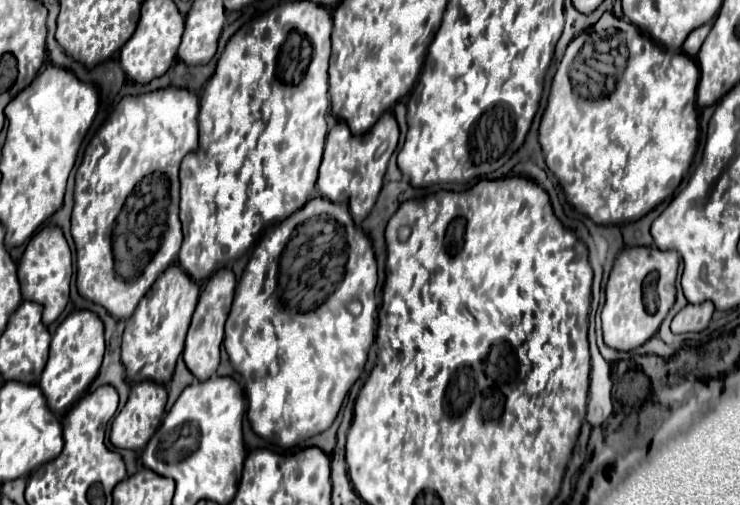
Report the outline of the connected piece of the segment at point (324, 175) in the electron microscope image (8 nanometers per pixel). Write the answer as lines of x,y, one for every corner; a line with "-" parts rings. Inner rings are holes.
385,113
373,125
373,129
363,133
363,137
351,135
351,131
347,129
347,125
343,125
343,121
339,121
327,135
317,187
325,199
329,199
333,203
347,203
355,225
363,223
363,219
369,215
369,211
373,209
373,205
377,201
377,195
383,185
387,161
397,147
397,139
399,139
399,125
391,113
-
385,141
389,143
387,151
379,159
375,159
375,151

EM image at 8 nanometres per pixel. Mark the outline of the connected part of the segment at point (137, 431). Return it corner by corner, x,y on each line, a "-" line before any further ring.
143,381
131,387
131,395
123,411
113,419
111,423
111,443
119,449
131,449
131,451
141,451
161,425
163,413
165,413
165,403
167,403
167,391
163,385
155,385
153,381

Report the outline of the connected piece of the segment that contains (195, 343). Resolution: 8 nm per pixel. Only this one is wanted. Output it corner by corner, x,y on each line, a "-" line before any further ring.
221,269
219,273
215,273
215,277
211,277
211,281
205,283
205,289
199,297
189,333
187,333
187,341
185,341
185,351
183,351
183,359
187,369
199,379
199,381
207,381
219,367
219,353
221,353
221,343
223,343
223,327
227,321
227,315
231,311
231,303
233,303
233,293
235,293
235,275
231,269

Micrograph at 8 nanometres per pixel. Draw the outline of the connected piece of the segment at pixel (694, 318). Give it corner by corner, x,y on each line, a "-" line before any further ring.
705,301
701,305
687,305
683,307
673,323
671,323
671,331
673,333
699,333
703,329
707,329
711,315
713,315
713,305
711,301

